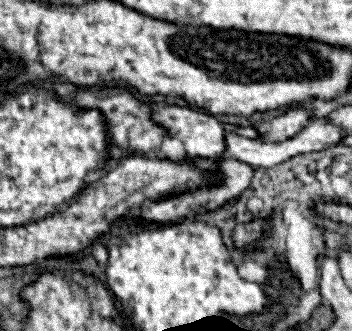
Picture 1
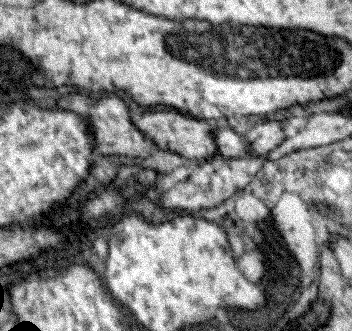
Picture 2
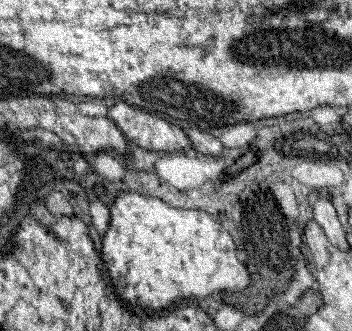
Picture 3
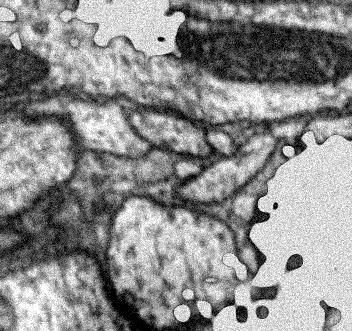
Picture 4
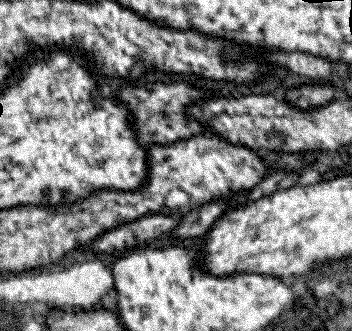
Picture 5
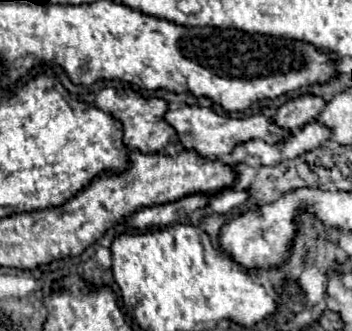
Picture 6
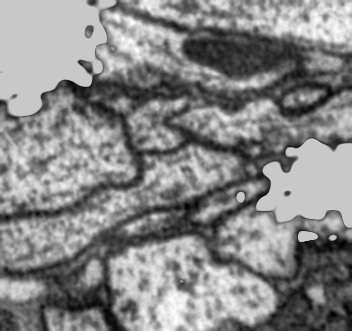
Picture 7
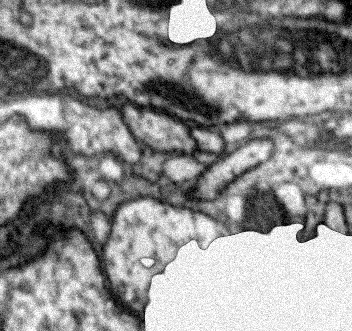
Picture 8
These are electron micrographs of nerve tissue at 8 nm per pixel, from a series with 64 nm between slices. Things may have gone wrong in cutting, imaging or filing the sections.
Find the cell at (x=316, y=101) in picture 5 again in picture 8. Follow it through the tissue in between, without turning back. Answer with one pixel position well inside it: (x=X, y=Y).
(x=211, y=185)

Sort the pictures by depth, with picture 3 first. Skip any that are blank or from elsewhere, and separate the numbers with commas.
3, 8, 4, 2, 1, 6, 7, 5

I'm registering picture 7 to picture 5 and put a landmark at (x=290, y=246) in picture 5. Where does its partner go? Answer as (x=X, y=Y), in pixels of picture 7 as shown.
(x=284, y=249)

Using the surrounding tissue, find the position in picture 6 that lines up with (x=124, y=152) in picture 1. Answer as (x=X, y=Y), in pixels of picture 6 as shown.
(x=122, y=154)

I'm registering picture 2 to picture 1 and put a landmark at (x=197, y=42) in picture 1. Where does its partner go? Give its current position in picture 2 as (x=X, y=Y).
(x=196, y=40)

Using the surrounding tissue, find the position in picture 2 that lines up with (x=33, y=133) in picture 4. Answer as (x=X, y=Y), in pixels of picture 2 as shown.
(x=40, y=136)

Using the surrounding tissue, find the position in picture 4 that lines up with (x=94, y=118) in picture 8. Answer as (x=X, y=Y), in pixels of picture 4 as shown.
(x=90, y=119)

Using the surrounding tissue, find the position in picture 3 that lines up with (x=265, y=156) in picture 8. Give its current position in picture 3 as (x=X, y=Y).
(x=263, y=158)

